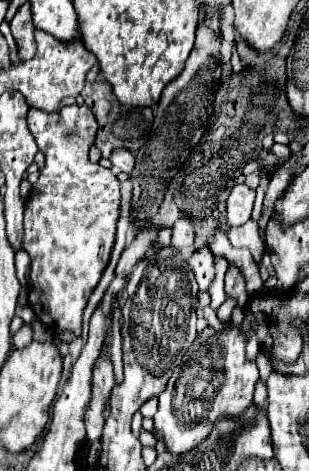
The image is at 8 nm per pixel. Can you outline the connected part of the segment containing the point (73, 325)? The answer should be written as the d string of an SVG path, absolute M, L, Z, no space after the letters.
M73 104L59 112L29 108L27 126L47 158L25 202L23 248L31 258L29 304L45 326L81 336L87 298L97 286L115 242L119 180L109 168L89 162L87 154L95 142L97 124L87 106Z

